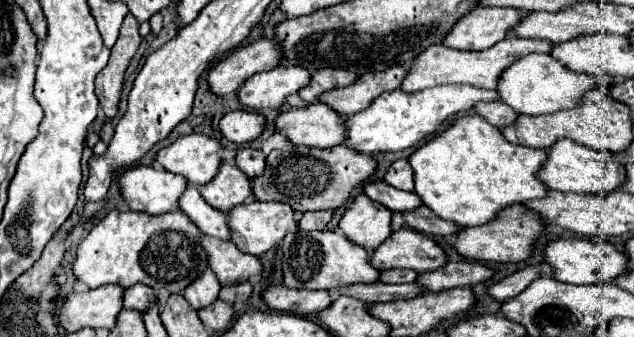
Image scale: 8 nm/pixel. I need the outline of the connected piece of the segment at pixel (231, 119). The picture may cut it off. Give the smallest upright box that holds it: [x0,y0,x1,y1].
[219,110,265,144]

